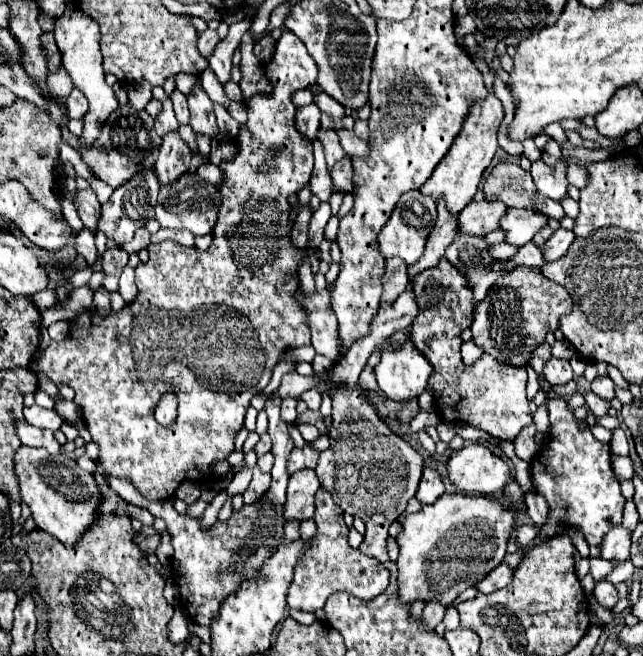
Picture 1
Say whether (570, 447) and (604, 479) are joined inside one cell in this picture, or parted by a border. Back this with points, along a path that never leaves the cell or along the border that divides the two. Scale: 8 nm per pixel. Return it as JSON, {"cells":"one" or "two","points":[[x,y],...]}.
{"cells":"one","points":[[602,481]]}

